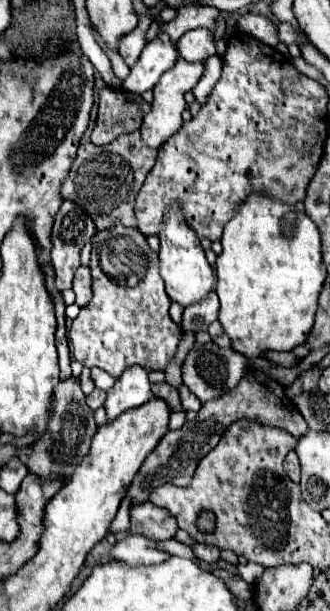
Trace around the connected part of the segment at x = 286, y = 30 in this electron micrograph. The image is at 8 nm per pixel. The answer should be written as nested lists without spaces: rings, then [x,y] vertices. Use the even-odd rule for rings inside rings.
[[[279,23],[277,31],[279,31],[279,41],[283,41],[285,45],[289,45],[289,43],[301,43],[305,39],[303,35],[295,35],[295,29],[289,23]]]

